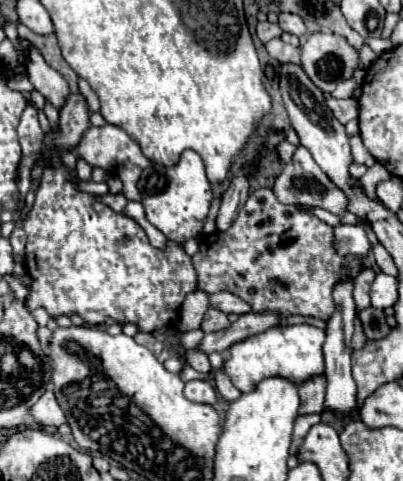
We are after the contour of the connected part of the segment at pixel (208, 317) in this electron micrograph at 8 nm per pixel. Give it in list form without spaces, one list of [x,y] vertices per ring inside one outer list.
[[[207,309],[207,313],[203,315],[203,321],[201,321],[201,331],[203,333],[213,333],[213,331],[227,329],[229,325],[231,323],[229,323],[225,313],[221,313],[219,309]]]

